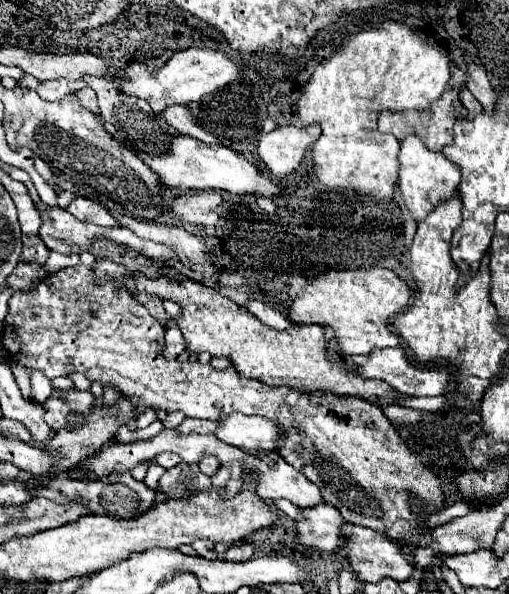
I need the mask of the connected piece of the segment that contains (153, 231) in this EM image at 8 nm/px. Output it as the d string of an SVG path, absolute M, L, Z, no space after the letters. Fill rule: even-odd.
M109 209L109 211L111 211L111 215L117 219L117 223L121 227L131 229L135 235L139 235L143 239L151 239L155 243L167 245L179 257L179 261L185 267L189 267L195 273L204 275L204 285L212 286L217 282L221 269L209 263L209 259L205 257L205 245L197 235L185 231L183 227L141 223L141 221L135 221L133 217L129 217L125 213L113 211L113 209Z

